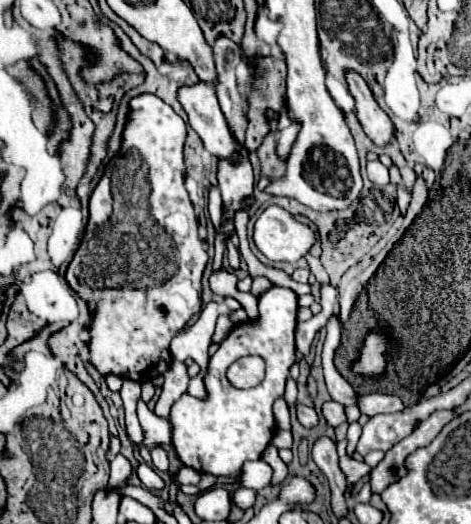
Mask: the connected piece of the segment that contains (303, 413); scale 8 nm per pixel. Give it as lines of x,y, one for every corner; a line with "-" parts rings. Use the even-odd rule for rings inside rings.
297,405
297,419
299,419
299,423
305,425
305,427
313,427
313,425
317,425
317,421
319,421
315,409
313,409
313,407
305,407
305,405

